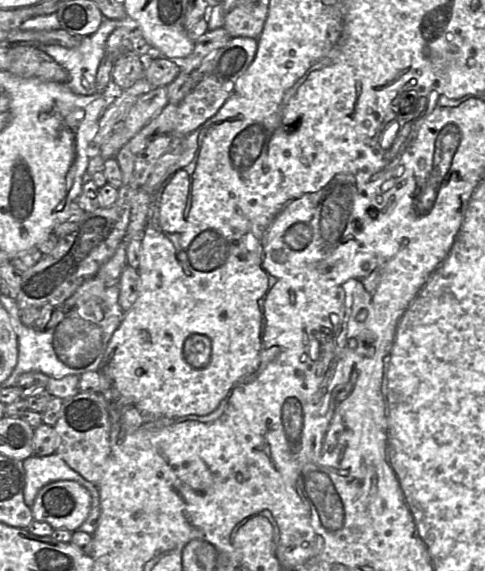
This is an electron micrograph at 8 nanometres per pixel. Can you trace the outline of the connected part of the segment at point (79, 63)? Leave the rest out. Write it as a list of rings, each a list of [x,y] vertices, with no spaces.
[[[104,17],[98,29],[81,38],[78,46],[39,45],[38,49],[52,57],[68,73],[65,85],[75,94],[92,95],[96,90],[96,74],[106,55],[106,41],[119,21]]]

